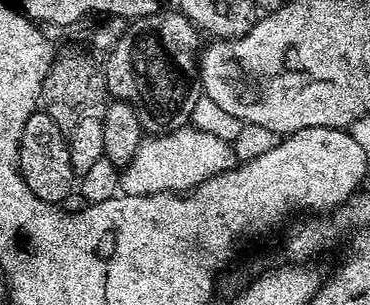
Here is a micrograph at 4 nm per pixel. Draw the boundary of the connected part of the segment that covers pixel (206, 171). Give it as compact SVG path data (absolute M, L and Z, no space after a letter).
M186 126L163 136L144 137L124 172L120 175L120 189L124 195L151 196L153 193L183 194L203 184L211 177L231 171L238 163L232 143Z

